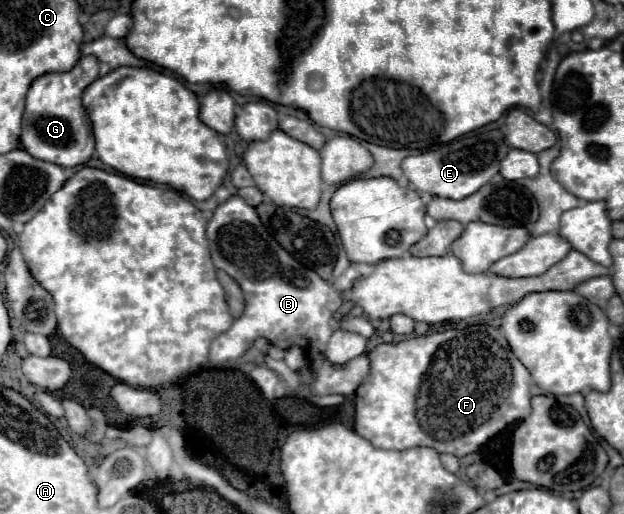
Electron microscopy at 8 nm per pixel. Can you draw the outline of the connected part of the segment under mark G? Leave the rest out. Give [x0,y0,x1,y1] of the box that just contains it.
[21,56,99,168]

